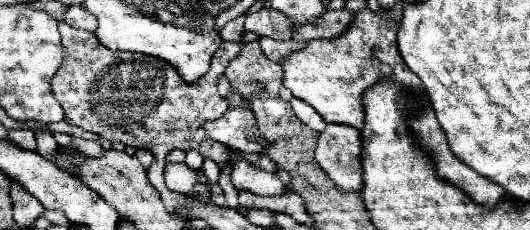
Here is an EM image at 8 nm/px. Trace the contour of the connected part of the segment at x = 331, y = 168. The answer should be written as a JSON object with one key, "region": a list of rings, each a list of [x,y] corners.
{"region":[[[326,125],[318,137],[316,161],[342,191],[360,191],[360,131],[350,125]]]}

